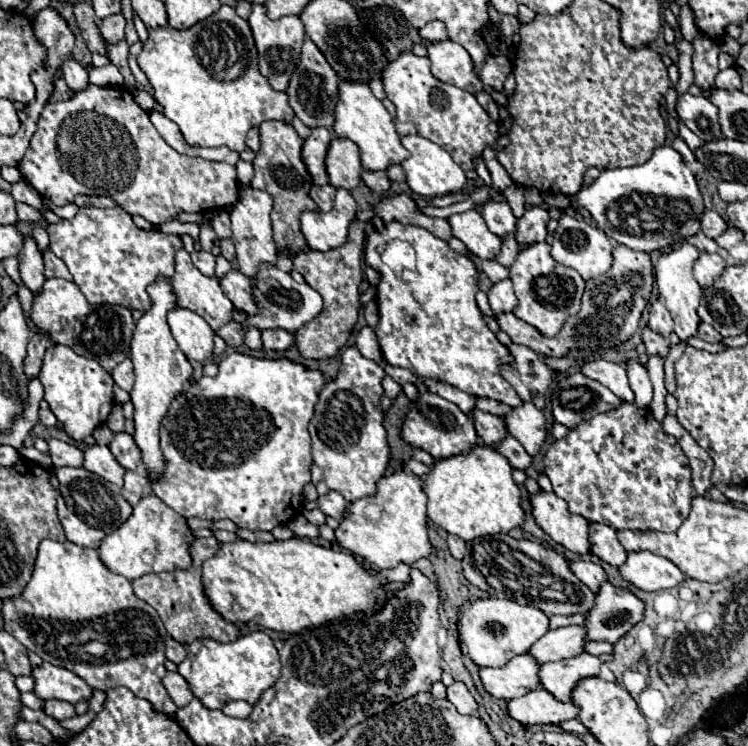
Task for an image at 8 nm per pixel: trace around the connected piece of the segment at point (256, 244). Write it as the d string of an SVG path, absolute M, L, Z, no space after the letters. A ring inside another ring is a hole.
M251 186L243 188L243 198L235 208L231 210L231 240L235 244L235 264L239 272L243 272L247 278L255 278L259 272L261 264L275 266L277 260L277 250L273 242L273 230L271 230L271 208L273 208L273 198L267 192L253 190Z

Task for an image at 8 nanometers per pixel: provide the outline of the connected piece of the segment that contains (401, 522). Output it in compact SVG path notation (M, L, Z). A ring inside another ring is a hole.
M395 472L393 476L383 476L377 486L377 494L371 498L361 498L351 504L349 516L341 520L335 530L339 546L363 558L375 568L395 568L397 564L413 564L419 558L427 558L433 550L429 542L427 524L427 496L423 492L423 480L411 472Z

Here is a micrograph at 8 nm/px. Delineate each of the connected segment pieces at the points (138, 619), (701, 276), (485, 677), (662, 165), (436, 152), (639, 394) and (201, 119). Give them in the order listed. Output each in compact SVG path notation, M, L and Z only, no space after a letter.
M43 540L39 544L39 556L35 562L33 578L29 580L25 592L15 598L7 598L3 604L5 630L13 634L29 652L35 652L43 662L69 668L87 680L91 688L111 690L117 686L129 688L135 696L141 696L155 704L157 710L171 714L177 710L169 698L165 686L161 684L165 670L165 638L167 630L153 606L139 600L127 578L113 574L99 558L95 548L83 548L69 540L55 542Z
M701 252L701 256L695 262L695 280L699 282L701 288L709 288L715 282L715 278L721 276L725 266L727 264L719 254Z
M521 654L509 660L505 666L481 668L481 680L491 696L511 700L541 686L539 668L541 664L531 654Z
M671 146L657 148L651 160L641 166L603 170L593 186L581 188L575 200L591 212L609 238L641 252L669 248L695 236L701 230L701 216L705 212L705 202L693 172Z
M405 136L405 138L401 138L401 142L411 152L411 158L405 160L401 166L405 168L407 184L413 192L433 198L433 196L445 196L445 194L463 190L463 186L467 184L467 176L465 176L463 168L459 164L455 164L455 160L449 156L449 152L445 152L441 146L437 146L435 142L427 140L427 138L421 138L421 136Z
M629 360L627 374L629 374L629 384L635 392L635 406L647 408L651 404L651 398L653 398L653 386L651 386L651 380L647 376L645 366L639 364L637 360Z
M225 4L215 14L187 30L177 30L171 26L149 30L149 40L137 56L137 62L153 84L155 100L165 108L165 116L181 128L183 138L191 146L227 146L235 152L243 152L247 150L245 142L251 128L259 128L259 124L265 120L291 122L295 118L287 94L273 90L269 80L259 72L259 54L247 20L239 18L237 12Z

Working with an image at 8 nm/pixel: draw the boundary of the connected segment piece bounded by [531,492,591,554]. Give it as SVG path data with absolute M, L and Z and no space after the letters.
M539 492L531 496L533 516L537 524L561 546L575 554L589 554L591 542L589 542L589 520L583 516L571 514L567 510L565 500L561 500L557 494Z

